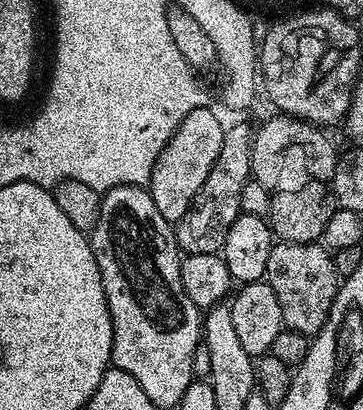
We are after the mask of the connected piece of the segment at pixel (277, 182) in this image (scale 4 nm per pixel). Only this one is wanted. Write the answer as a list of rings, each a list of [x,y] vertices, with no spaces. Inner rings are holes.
[[[272,115],[252,139],[252,177],[271,194],[298,191],[307,185],[331,182],[338,152],[323,128],[299,121],[296,117]]]

